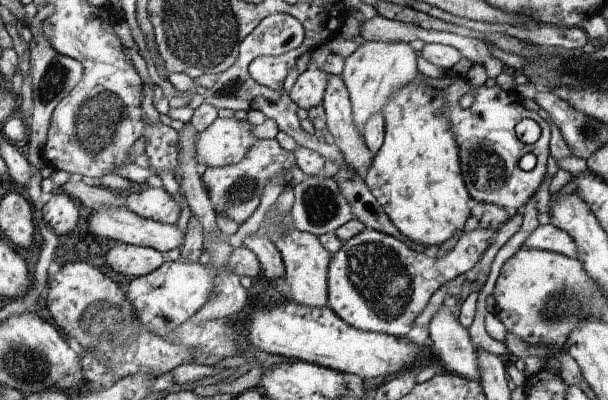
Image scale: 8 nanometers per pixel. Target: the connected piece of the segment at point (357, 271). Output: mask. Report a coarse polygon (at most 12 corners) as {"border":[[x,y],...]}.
{"border":[[476,202],[441,258],[367,227],[331,256],[328,306],[404,336],[512,217]]}

